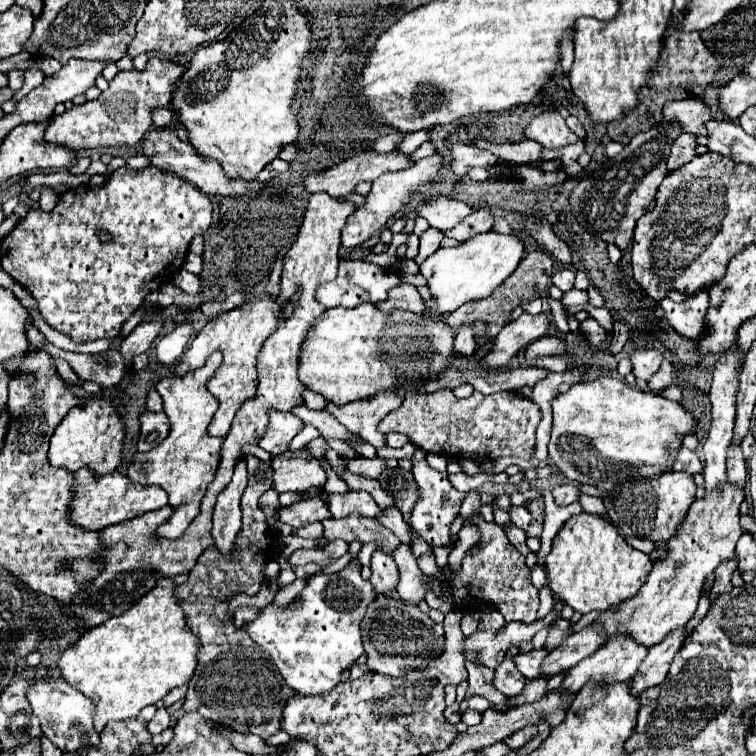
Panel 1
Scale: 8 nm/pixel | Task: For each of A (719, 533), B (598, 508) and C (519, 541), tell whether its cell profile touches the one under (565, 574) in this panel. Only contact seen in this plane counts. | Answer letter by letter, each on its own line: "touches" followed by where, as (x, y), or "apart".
A: touches (642, 585)
B: touches (597, 515)
C: apart

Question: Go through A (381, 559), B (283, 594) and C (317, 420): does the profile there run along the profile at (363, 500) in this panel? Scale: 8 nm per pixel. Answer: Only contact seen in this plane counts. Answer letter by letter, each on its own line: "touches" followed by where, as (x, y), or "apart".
A: apart
B: apart
C: apart

